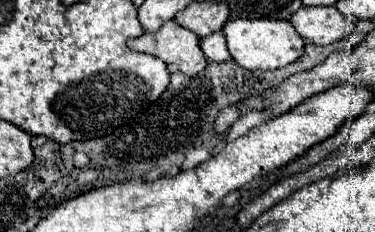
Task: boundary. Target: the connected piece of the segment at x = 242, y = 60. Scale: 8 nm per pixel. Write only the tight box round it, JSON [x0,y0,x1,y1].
[223,19,303,71]

